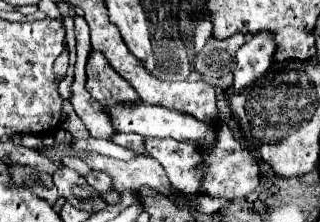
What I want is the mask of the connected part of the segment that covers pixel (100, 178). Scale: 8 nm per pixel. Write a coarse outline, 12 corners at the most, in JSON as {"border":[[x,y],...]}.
{"border":[[92,170],[84,176],[96,192],[114,190],[112,178]]}

